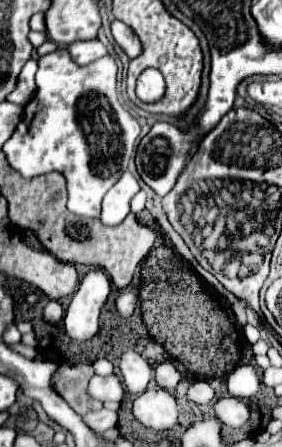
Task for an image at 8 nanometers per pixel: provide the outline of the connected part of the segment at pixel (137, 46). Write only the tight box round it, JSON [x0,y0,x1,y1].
[111,21,141,59]

